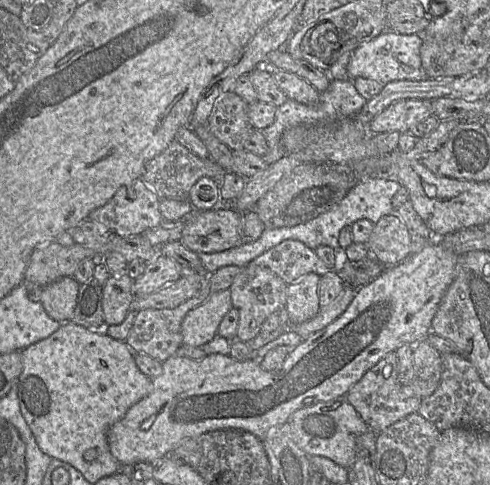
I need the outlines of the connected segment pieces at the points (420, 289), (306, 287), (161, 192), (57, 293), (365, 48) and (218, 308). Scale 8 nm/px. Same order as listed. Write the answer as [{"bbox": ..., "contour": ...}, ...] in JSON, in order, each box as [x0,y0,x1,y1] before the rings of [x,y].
[{"bbox":[107,233,461,468],"contour":[[[433,233],[433,241],[430,242],[421,252],[410,255],[405,261],[394,265],[387,266],[383,272],[377,276],[369,284],[360,287],[356,290],[354,299],[347,307],[347,309],[336,320],[331,322],[328,326],[311,334],[307,339],[303,340],[294,350],[292,350],[285,361],[277,369],[272,371],[264,370],[259,363],[258,359],[251,359],[246,361],[238,361],[230,355],[223,355],[220,353],[208,354],[200,360],[194,360],[186,356],[175,354],[162,362],[162,373],[152,379],[152,390],[142,400],[134,404],[125,414],[125,416],[114,425],[110,427],[107,433],[109,448],[112,455],[125,467],[131,468],[140,462],[149,462],[156,464],[164,457],[168,456],[171,451],[182,441],[200,436],[204,433],[223,430],[223,429],[239,429],[250,432],[263,440],[267,433],[276,427],[289,421],[290,416],[306,406],[314,405],[318,402],[333,401],[337,398],[346,396],[349,389],[359,381],[363,375],[377,364],[385,355],[392,351],[396,351],[403,344],[416,344],[420,340],[426,338],[432,331],[432,320],[437,312],[439,304],[454,281],[457,270],[458,262],[461,256],[456,255],[452,251],[444,249],[440,243],[437,242],[437,235]]]},{"bbox":[286,273,321,325],"contour":[[[309,273],[288,284],[286,310],[289,324],[297,325],[315,317],[320,310],[318,288],[321,276]]]},{"bbox":[142,144,227,200],"contour":[[[172,144],[146,163],[143,168],[142,179],[157,194],[159,199],[188,200],[193,185],[202,177],[220,180],[227,173],[226,169],[215,163],[209,157],[199,158],[181,144]]]},{"bbox":[41,276,80,323],"contour":[[[73,276],[63,277],[44,287],[41,303],[46,313],[62,323],[72,322],[80,284]]]},{"bbox":[348,31,428,84],"contour":[[[386,31],[374,39],[362,43],[351,53],[348,74],[351,80],[362,77],[388,84],[397,80],[421,81],[428,79],[421,62],[420,48],[423,39],[417,34],[400,34]]]},{"bbox":[181,289,233,347],"contour":[[[229,289],[212,294],[204,303],[190,310],[181,325],[183,345],[201,347],[211,341],[218,334],[219,325],[223,317],[233,308]]]}]

